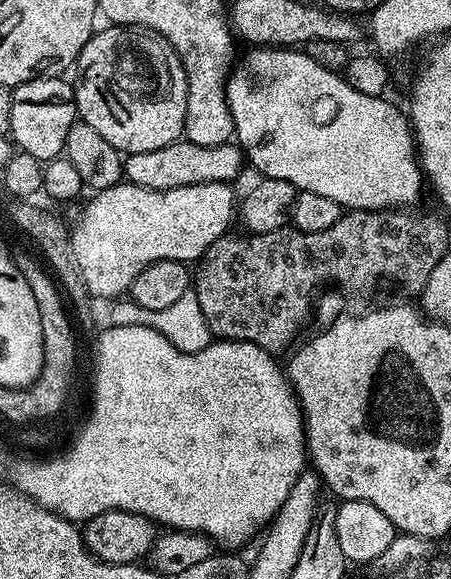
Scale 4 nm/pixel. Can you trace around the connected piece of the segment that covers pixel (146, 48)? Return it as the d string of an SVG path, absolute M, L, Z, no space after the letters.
M103 27L85 42L77 61L79 81L73 87L82 123L93 126L121 154L161 150L175 143L187 122L187 72L179 55L164 36L148 29Z

